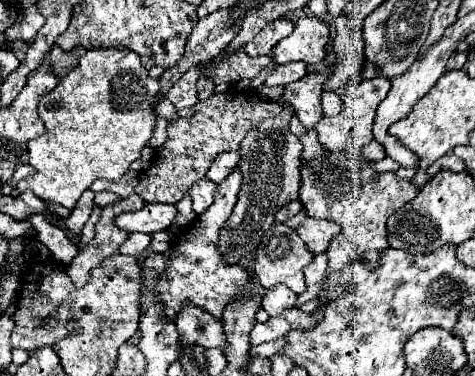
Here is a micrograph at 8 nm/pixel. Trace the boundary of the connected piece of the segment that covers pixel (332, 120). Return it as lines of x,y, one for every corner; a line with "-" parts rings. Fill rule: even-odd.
373,78
373,80
363,80
361,84
343,90
341,92
341,98
343,98
341,112
335,114
335,116
325,116
315,126
319,142
323,144
323,148
327,148
331,152
335,152
337,148
353,148
353,150
359,150
359,152
367,154
371,160
383,160
385,150
379,142
375,142
371,130
373,130
375,112
377,112
379,104
383,102
383,98
387,96
389,88
391,88
391,82
387,78

